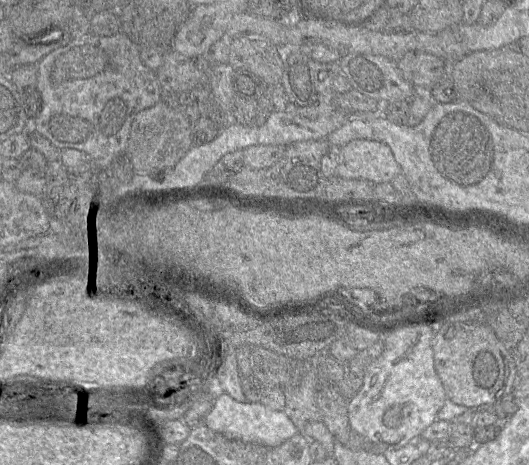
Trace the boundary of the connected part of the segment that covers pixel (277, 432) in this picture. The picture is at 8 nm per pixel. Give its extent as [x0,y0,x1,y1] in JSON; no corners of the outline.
[205,394,299,447]

